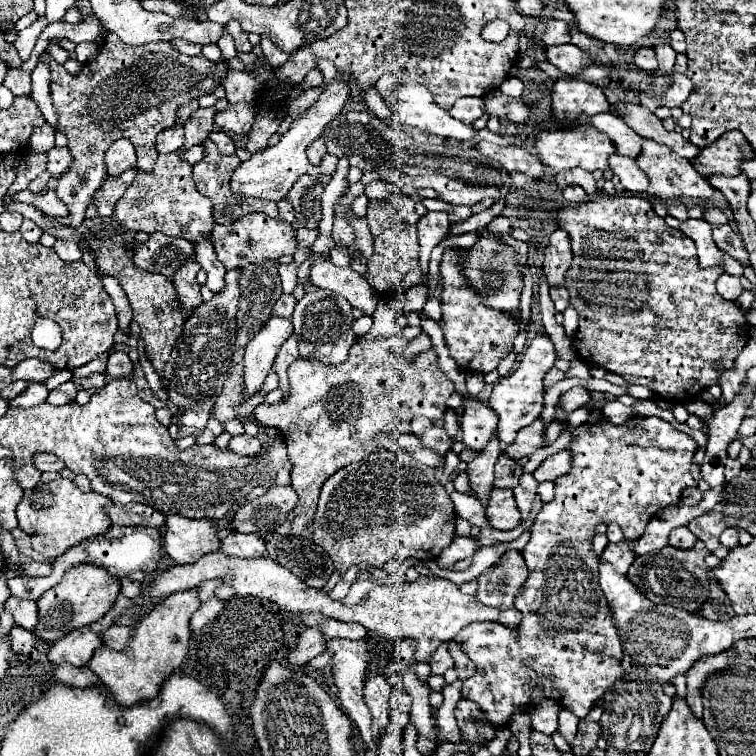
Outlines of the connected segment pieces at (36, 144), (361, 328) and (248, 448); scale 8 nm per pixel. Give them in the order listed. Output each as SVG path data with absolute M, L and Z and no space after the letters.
M44 123L42 127L34 129L30 137L30 153L48 151L54 147L54 127L50 123Z
M362 315L360 319L356 319L356 321L354 321L352 331L354 331L354 335L356 335L356 337L364 337L364 335L370 331L370 327L372 327L372 317Z
M242 433L242 435L236 435L230 439L228 449L232 449L238 455L258 455L262 451L262 441L258 437Z

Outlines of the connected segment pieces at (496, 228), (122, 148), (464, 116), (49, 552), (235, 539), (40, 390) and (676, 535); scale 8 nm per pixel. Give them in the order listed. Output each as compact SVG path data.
M499 215L493 219L486 227L488 231L499 233L510 233L514 226L508 218L503 215Z
M120 139L108 147L104 161L106 161L108 175L120 175L122 171L136 167L136 151L130 141Z
M460 97L448 113L460 119L462 123L474 123L478 117L484 115L484 99L482 97Z
M58 479L52 483L38 483L34 489L24 491L16 515L18 525L32 539L32 549L48 559L56 559L82 539L100 535L112 525L110 517L102 509L104 505L110 505L108 497L98 495L94 491L82 493L70 479Z
M228 533L220 537L222 553L238 557L266 557L266 545L258 535Z
M30 383L26 391L22 391L18 397L8 399L10 407L34 407L44 403L48 397L48 389L44 387L44 383Z
M676 527L670 533L670 545L674 545L674 547L690 549L694 543L696 543L696 537L694 537L694 533L690 533L688 527Z

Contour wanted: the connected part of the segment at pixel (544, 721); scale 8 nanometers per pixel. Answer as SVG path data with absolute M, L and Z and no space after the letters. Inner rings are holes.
M544 701L534 705L530 711L532 729L552 735L558 727L558 713L560 713L560 705L556 701Z

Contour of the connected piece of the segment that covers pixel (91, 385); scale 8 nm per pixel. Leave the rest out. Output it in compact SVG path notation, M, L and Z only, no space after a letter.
M94 373L94 375L86 377L86 379L82 379L80 385L82 385L84 389L88 389L88 391L98 391L98 389L102 389L102 387L106 385L106 375Z

